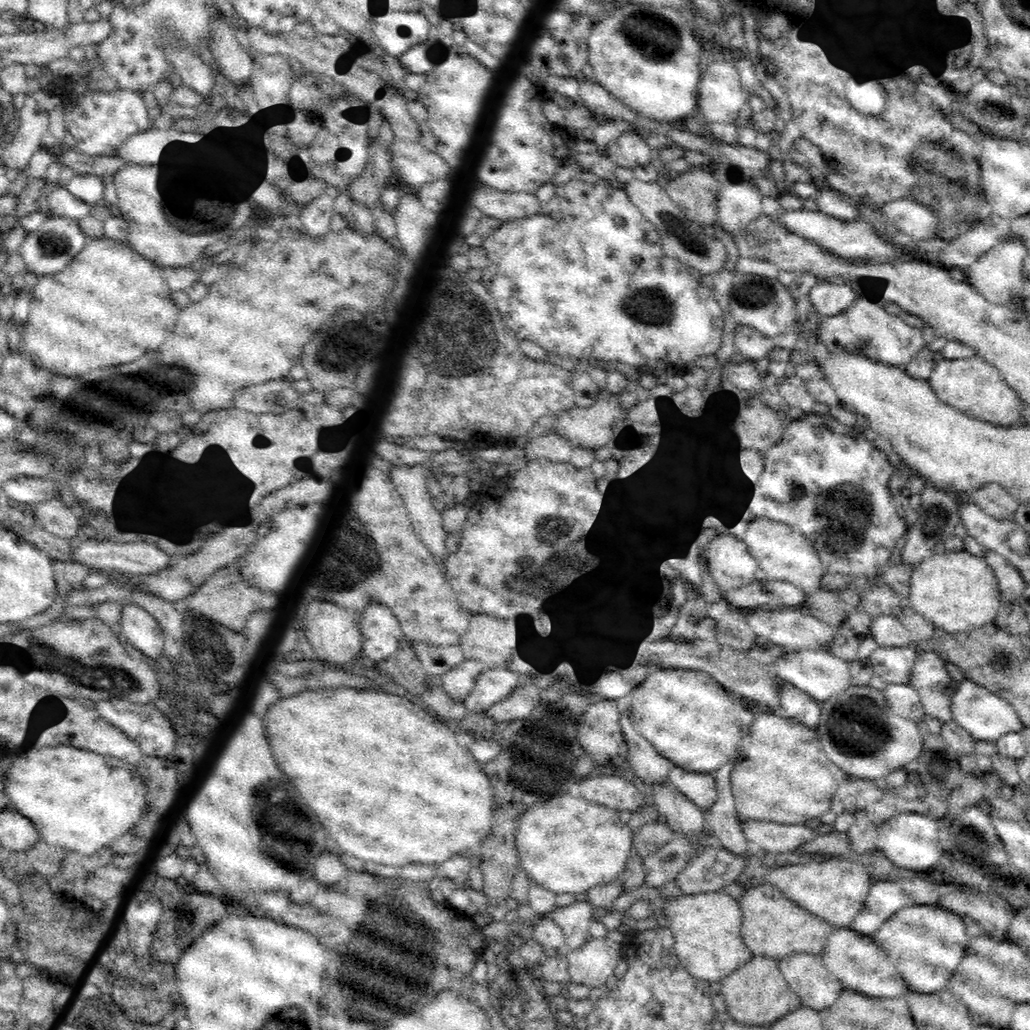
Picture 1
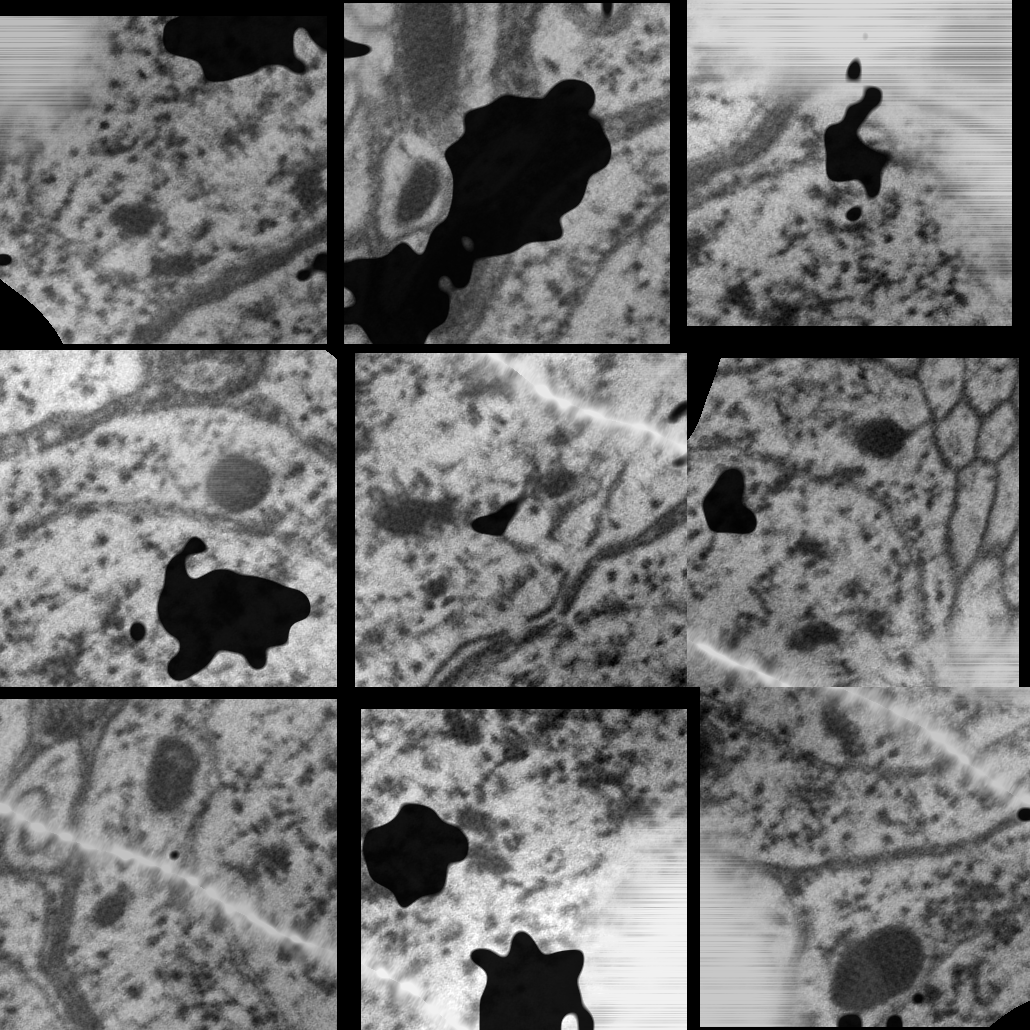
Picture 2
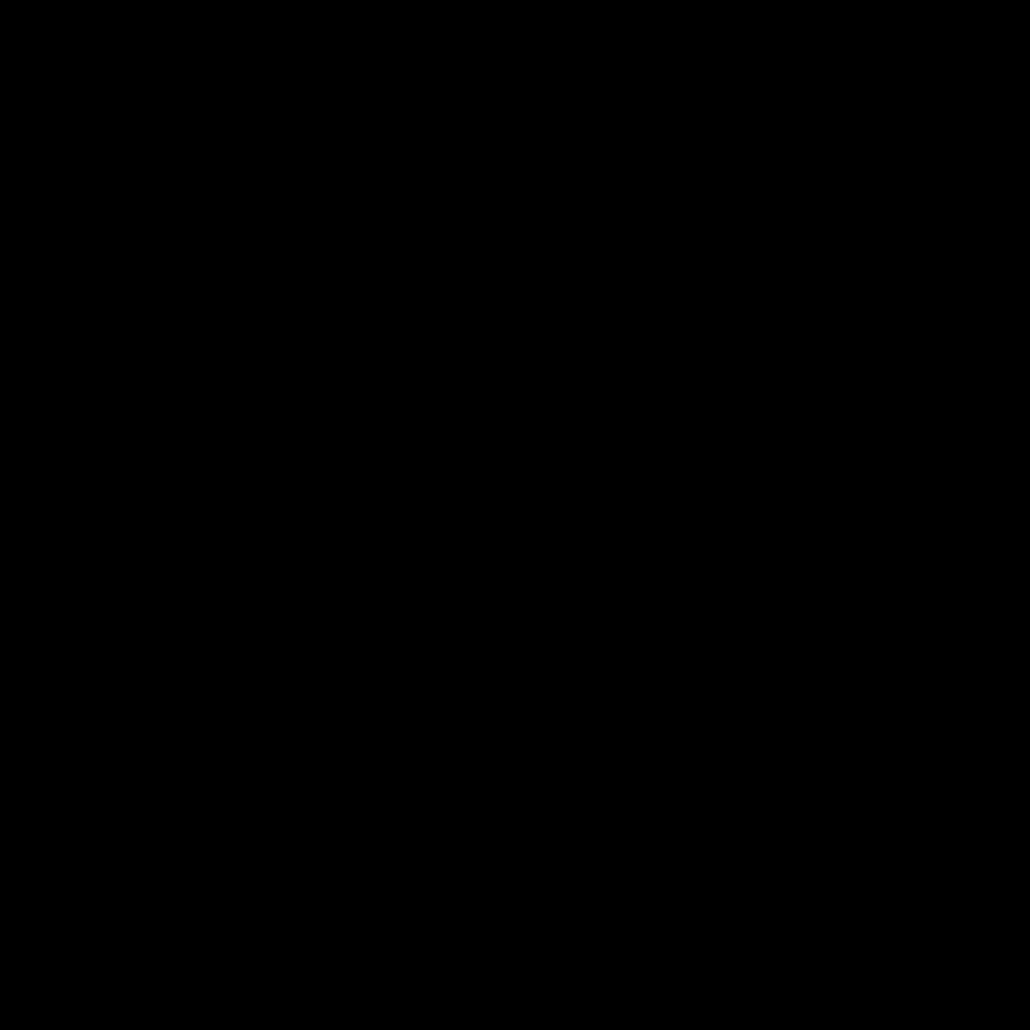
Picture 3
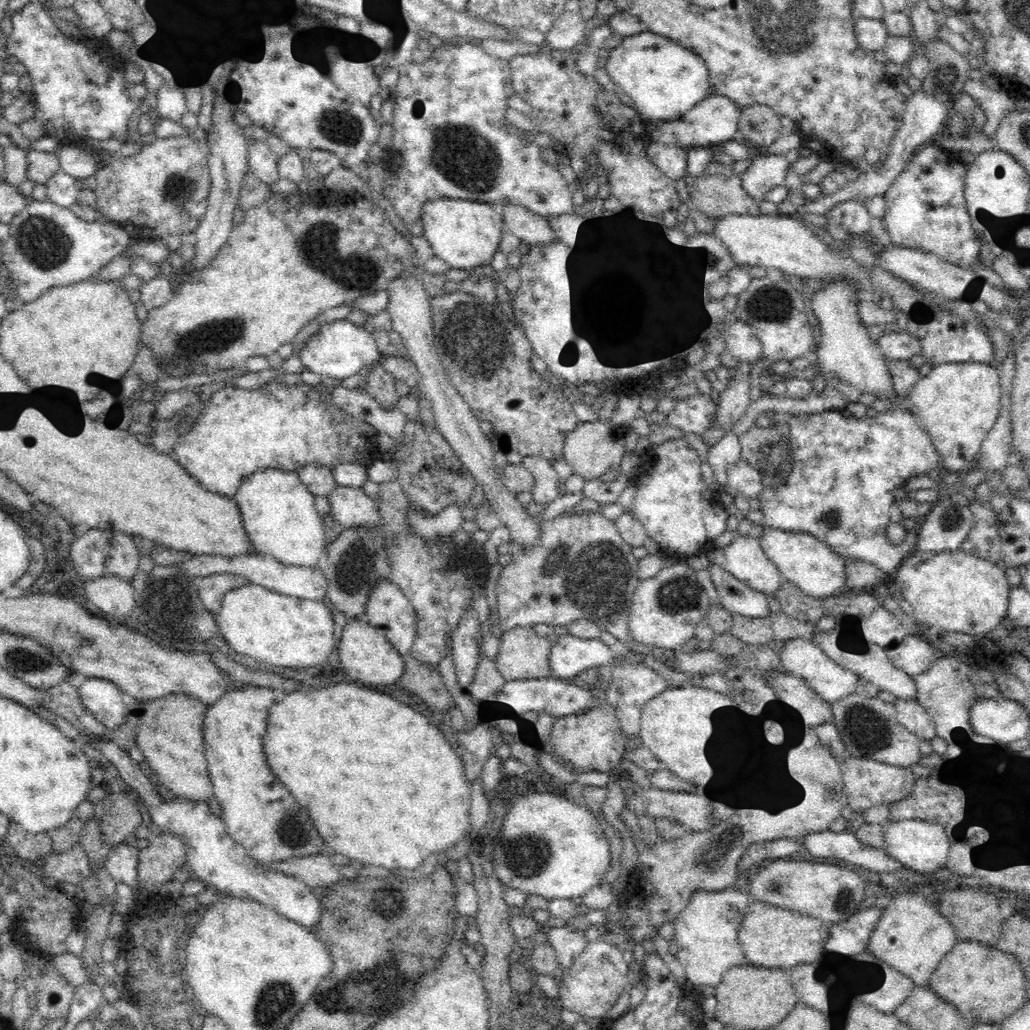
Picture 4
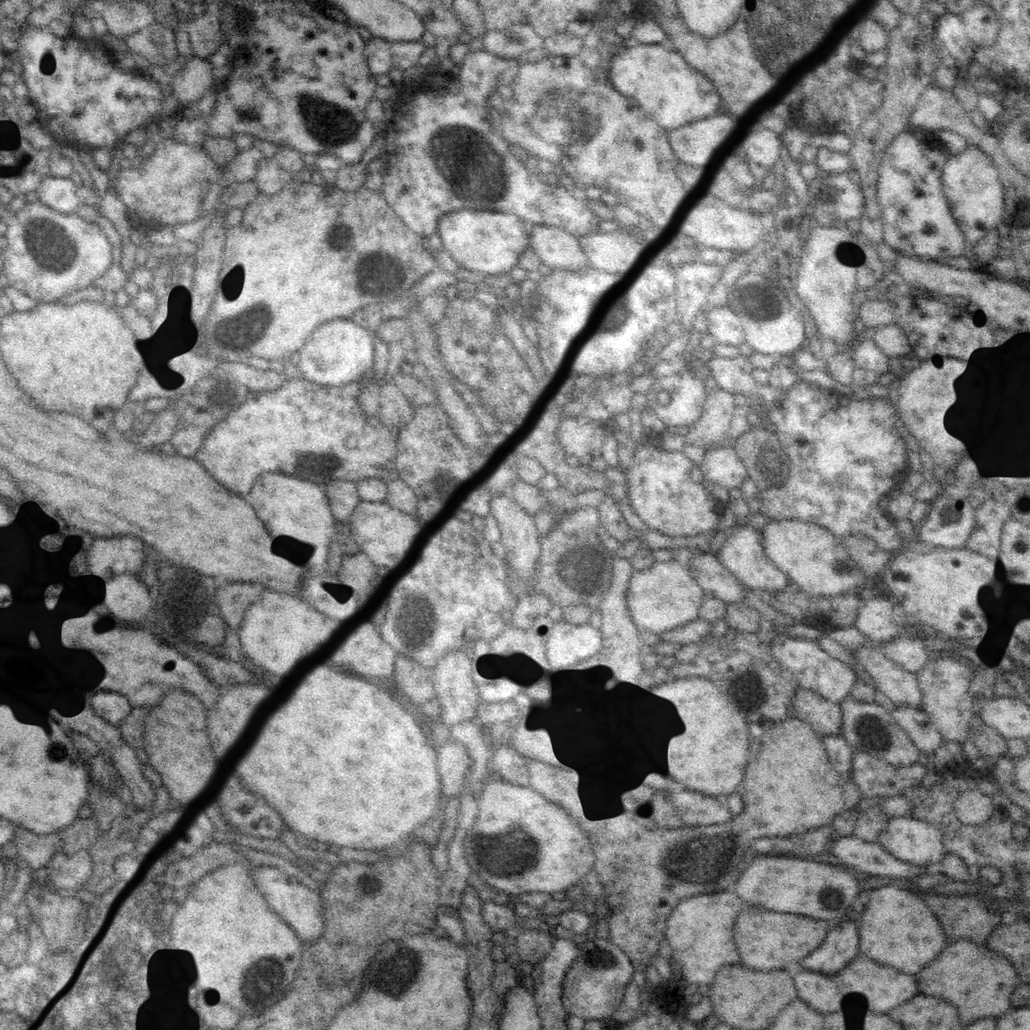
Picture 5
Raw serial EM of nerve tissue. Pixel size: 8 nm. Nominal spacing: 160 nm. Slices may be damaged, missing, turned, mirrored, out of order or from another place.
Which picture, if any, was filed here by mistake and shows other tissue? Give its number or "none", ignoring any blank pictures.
2

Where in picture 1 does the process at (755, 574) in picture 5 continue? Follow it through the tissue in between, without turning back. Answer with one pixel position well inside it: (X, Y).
(732, 563)

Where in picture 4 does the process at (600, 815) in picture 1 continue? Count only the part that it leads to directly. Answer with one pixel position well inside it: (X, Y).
(547, 846)

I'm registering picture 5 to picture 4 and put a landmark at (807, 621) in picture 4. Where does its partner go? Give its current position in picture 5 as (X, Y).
(801, 616)

